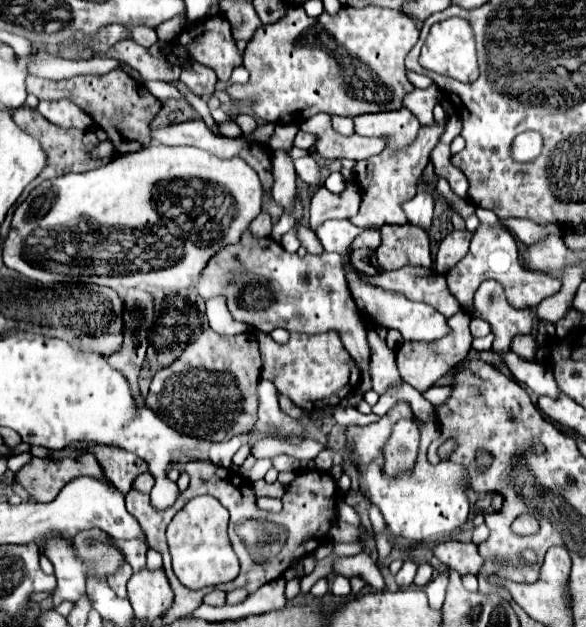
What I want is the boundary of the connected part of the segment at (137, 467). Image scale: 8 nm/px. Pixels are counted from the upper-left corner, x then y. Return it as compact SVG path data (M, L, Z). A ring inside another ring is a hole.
M77 443L75 449L91 451L99 459L105 477L123 493L127 495L131 489L131 483L137 475L147 471L147 463L141 457L135 457L135 453L125 451L115 445L103 445L103 443Z

